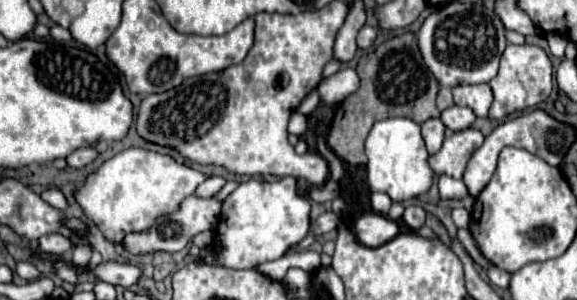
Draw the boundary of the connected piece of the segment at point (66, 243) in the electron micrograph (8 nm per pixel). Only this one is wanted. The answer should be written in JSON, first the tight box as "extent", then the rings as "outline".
{"extent":[39,232,73,254],"outline":[[[55,232],[55,234],[47,234],[43,238],[39,238],[39,252],[47,252],[47,254],[69,254],[73,250],[73,242],[71,238]]]}

